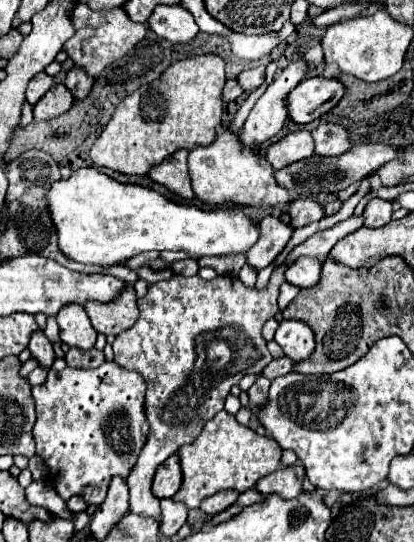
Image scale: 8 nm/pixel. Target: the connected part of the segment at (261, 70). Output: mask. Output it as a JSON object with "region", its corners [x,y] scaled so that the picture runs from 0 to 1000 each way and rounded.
{"region":[[[640,122],[601,125],[601,129],[582,133],[572,148],[577,148],[577,155],[582,155],[582,162],[592,170],[606,170],[606,166],[616,166],[616,162],[626,162],[635,155],[635,148],[640,148]]]}

